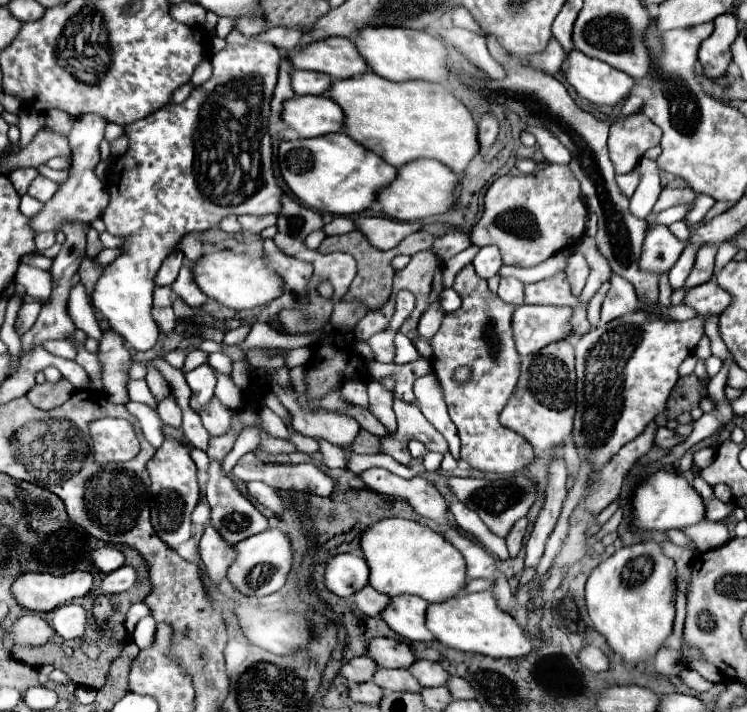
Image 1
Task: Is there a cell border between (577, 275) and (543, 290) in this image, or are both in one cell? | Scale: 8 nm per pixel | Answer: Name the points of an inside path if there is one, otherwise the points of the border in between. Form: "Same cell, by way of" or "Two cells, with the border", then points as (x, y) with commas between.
Two cells, with the border (564, 272), (567, 274), (567, 279), (569, 280), (572, 292), (575, 295), (580, 296)

